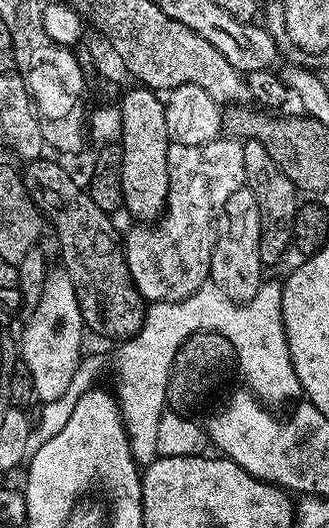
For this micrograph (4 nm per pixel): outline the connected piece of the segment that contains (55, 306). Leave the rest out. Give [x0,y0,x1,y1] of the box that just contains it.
[22,265,85,404]

